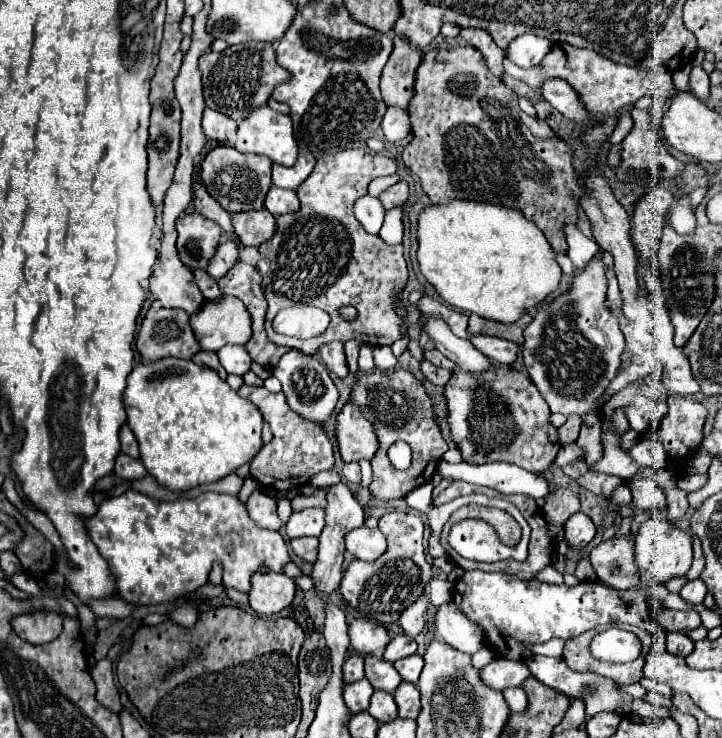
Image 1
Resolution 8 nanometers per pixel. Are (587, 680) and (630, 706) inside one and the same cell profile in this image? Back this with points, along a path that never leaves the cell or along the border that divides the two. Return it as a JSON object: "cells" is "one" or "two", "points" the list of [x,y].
{"cells":"one","points":[[603,691]]}

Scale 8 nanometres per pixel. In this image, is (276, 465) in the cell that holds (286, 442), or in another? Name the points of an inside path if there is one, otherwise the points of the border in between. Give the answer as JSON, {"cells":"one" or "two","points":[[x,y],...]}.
{"cells":"one","points":[[289,459]]}

